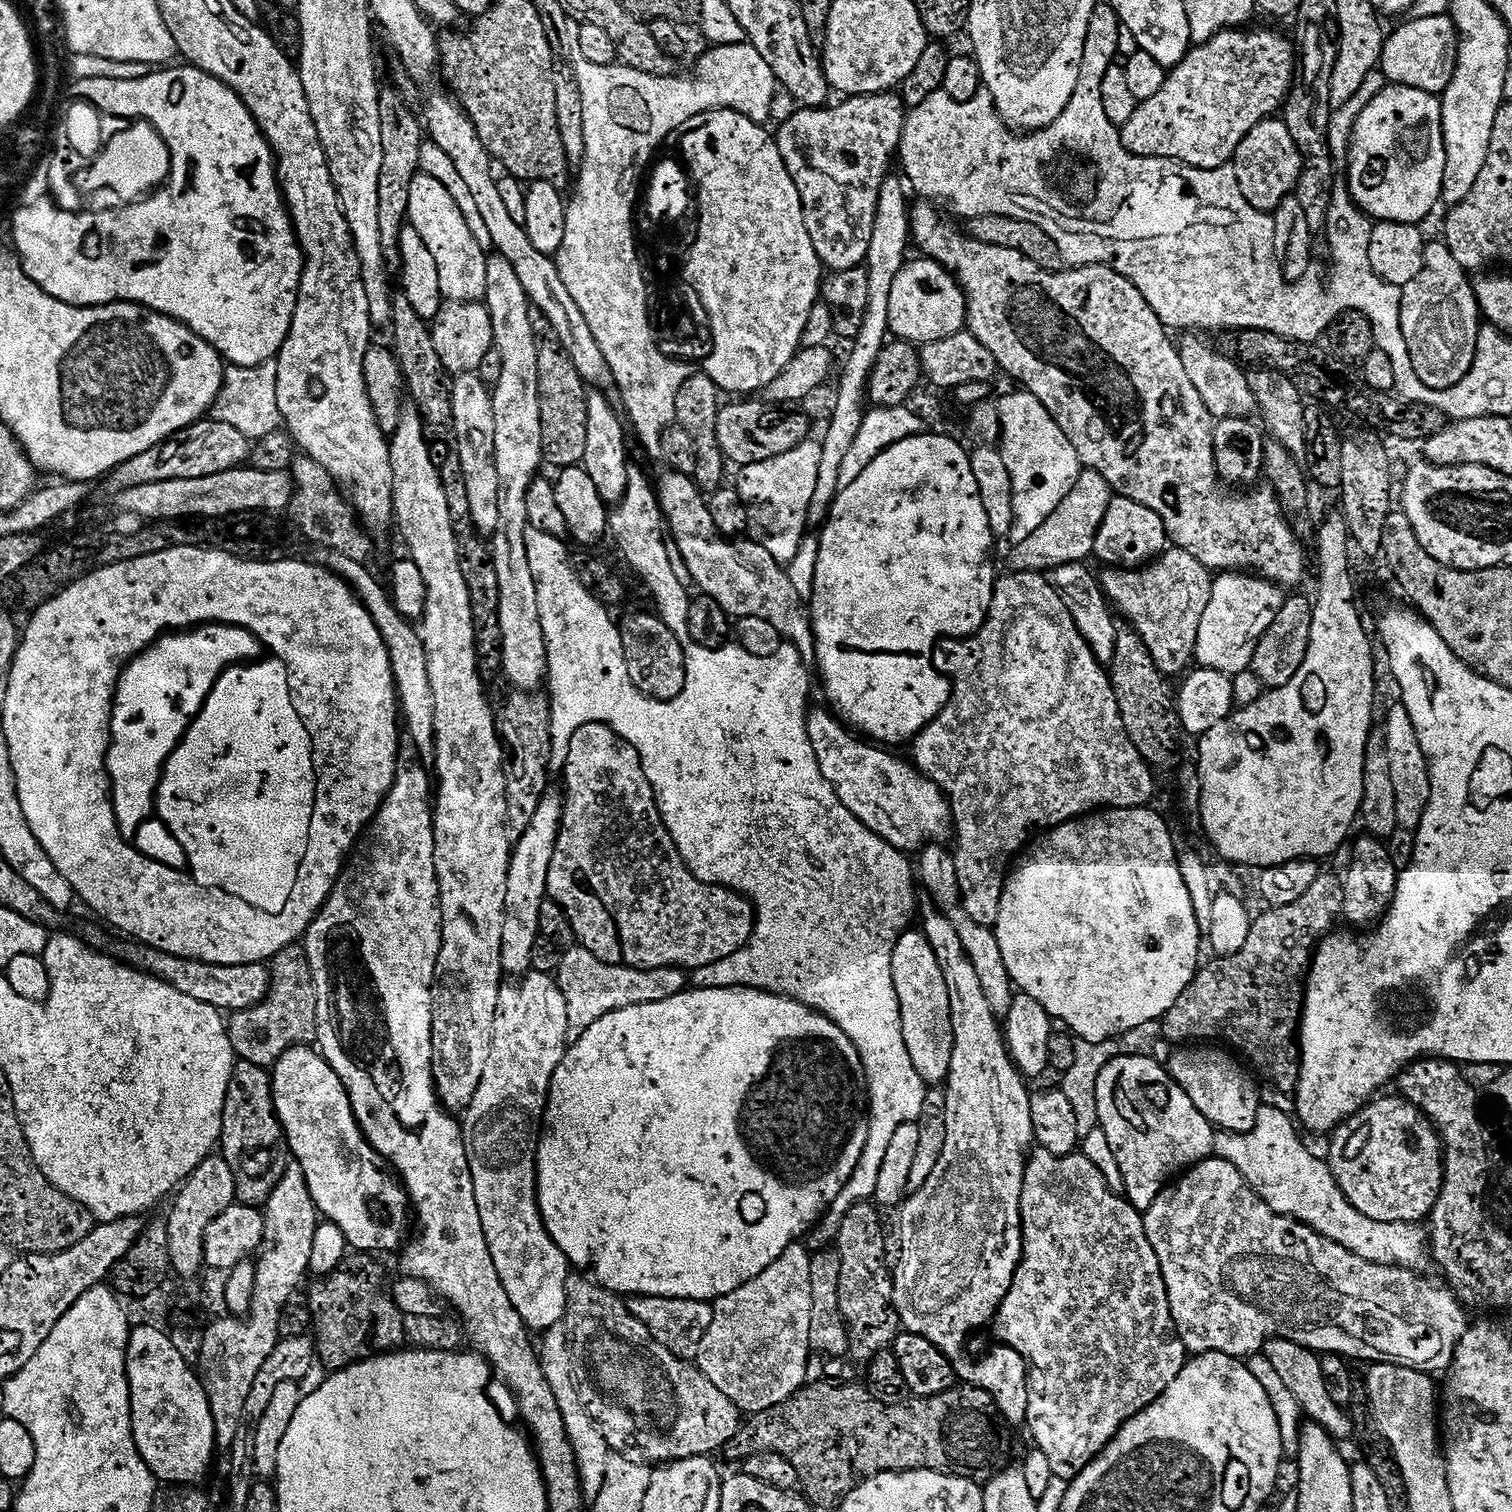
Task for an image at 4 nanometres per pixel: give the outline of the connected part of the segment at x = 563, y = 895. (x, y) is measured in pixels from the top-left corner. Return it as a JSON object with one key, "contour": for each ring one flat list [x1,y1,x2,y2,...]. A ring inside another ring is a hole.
{"contour":[[584,724,570,738,570,750,566,754,566,762,562,765,562,784,568,788,571,784,580,784,580,794,596,794,596,792,608,792,612,784,612,794,606,796,572,796,570,806,564,806,562,822,558,842,554,846,554,858,550,858,550,870,548,871,548,896,564,911,572,932,576,935,575,943,579,947,590,950,594,958,602,958,607,964,621,964,627,968,675,968,677,970,695,970,702,966,710,966,714,962,722,962,722,958,730,958,742,946,748,944,752,936,752,927,756,925,756,913,751,904,731,888,723,888,721,884,703,884,695,874,684,864,684,860,678,854,670,834,660,817,660,811,656,805,656,795,646,794,646,786,650,782,642,770,642,762,638,750,630,746,609,724]]}

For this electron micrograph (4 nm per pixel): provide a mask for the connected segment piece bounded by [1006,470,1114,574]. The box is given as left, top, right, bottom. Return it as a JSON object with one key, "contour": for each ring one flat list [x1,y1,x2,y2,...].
{"contour":[[1081,471,1078,482,1074,482,1074,490,1062,498,1054,514,1050,514,1050,518,1046,518,1046,522,1042,522,1042,526,1038,526,1038,530,1026,538,1026,542,1011,545,1007,571,1047,574,1058,566,1087,561,1087,556,1095,553,1096,535,1114,495,1108,480,1109,477,1103,472]]}

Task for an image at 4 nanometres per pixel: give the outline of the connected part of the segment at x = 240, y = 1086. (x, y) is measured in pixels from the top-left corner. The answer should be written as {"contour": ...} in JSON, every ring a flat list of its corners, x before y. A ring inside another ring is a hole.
{"contour":[[240,1060,232,1072,222,1110,222,1134,218,1145,234,1174,236,1199,242,1204,263,1206,290,1163,286,1151,284,1127,276,1117,272,1101,272,1078,269,1069]]}

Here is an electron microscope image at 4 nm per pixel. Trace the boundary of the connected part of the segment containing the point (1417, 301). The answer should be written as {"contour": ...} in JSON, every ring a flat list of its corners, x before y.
{"contour":[[1425,243,1418,276,1404,285,1398,297,1400,330,1408,351,1408,362,1416,373,1434,373,1438,366,1440,340,1448,344,1450,338,1450,344,1454,344,1454,336,1478,338,1481,335,1480,308,1476,303,1473,287,1464,276,1465,269,1461,268,1447,244]]}

